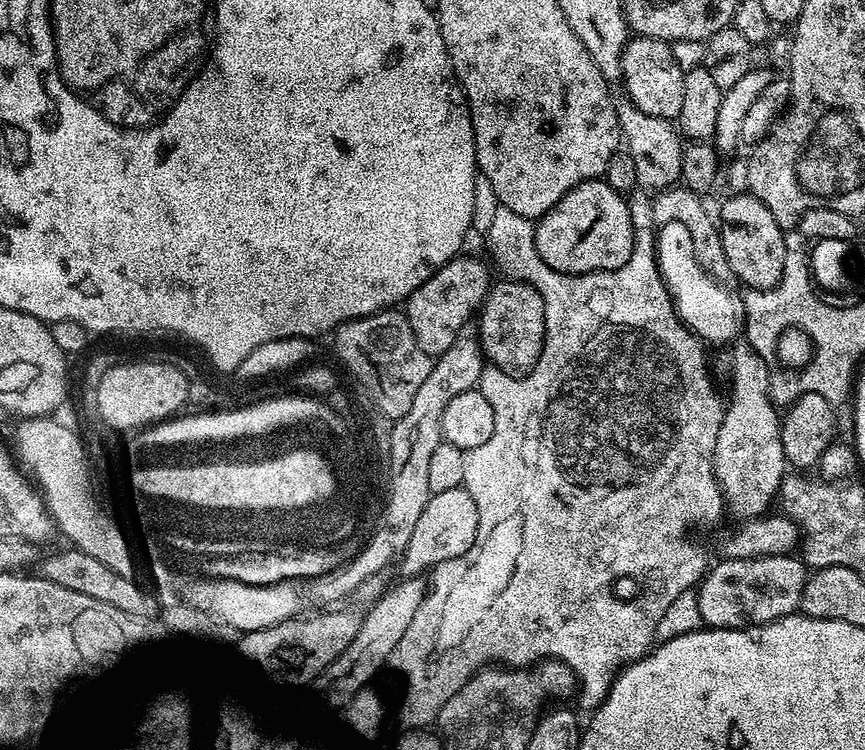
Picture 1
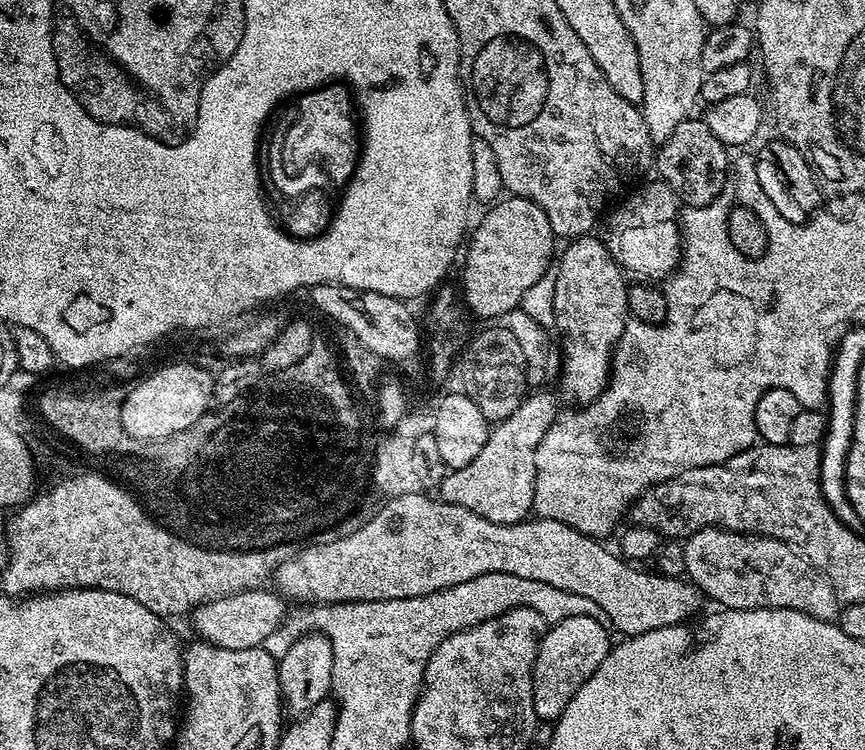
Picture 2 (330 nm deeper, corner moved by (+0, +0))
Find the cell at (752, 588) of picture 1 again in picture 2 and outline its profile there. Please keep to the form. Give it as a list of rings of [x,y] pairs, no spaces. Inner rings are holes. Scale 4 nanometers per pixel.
[[[703,528],[701,532],[691,533],[683,545],[687,579],[698,585],[709,601],[717,600],[721,609],[785,608],[829,622],[840,615],[842,604],[836,599],[828,577],[780,540],[726,532],[722,528]]]

